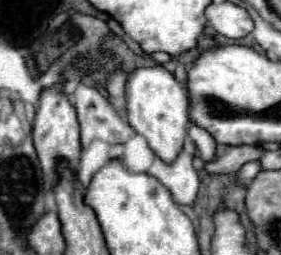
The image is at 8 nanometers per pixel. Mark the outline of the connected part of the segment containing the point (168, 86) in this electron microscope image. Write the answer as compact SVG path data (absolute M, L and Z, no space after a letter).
M162 65L134 69L126 81L126 111L128 111L128 123L134 127L134 131L146 137L150 149L162 161L172 163L182 149L186 137L186 125L190 123L188 93L174 79L174 75L166 71Z

